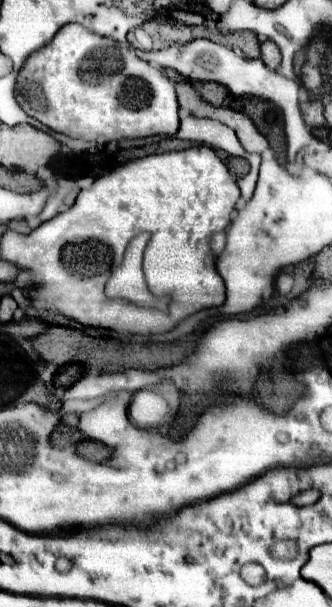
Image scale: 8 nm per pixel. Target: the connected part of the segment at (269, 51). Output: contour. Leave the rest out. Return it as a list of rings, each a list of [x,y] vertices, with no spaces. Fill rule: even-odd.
[[[266,40],[266,42],[262,44],[262,60],[264,60],[264,64],[266,64],[268,68],[272,68],[272,70],[276,70],[276,68],[280,66],[282,56],[280,56],[278,46],[272,44],[272,40]]]

